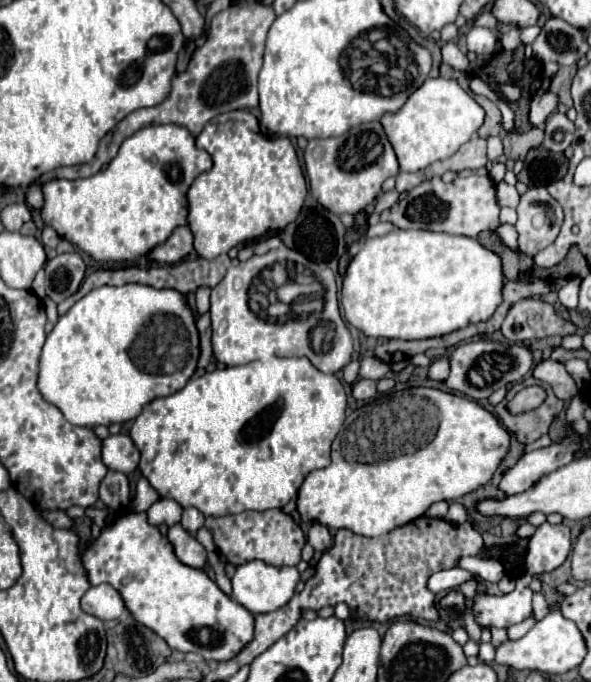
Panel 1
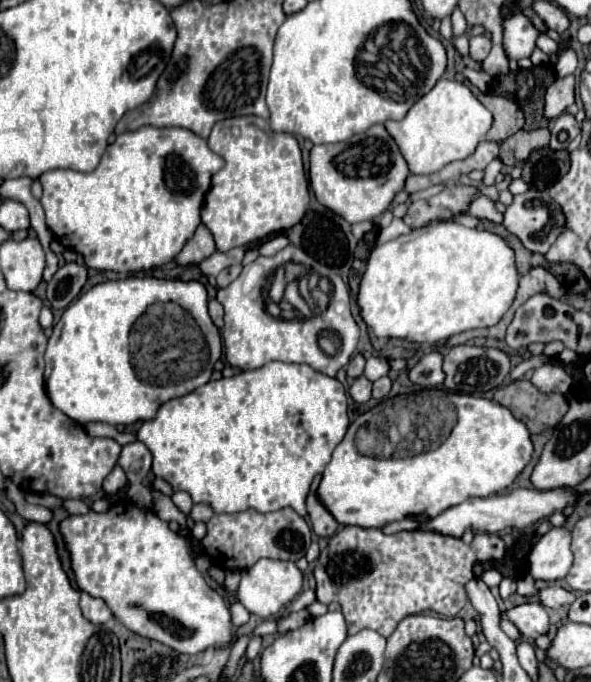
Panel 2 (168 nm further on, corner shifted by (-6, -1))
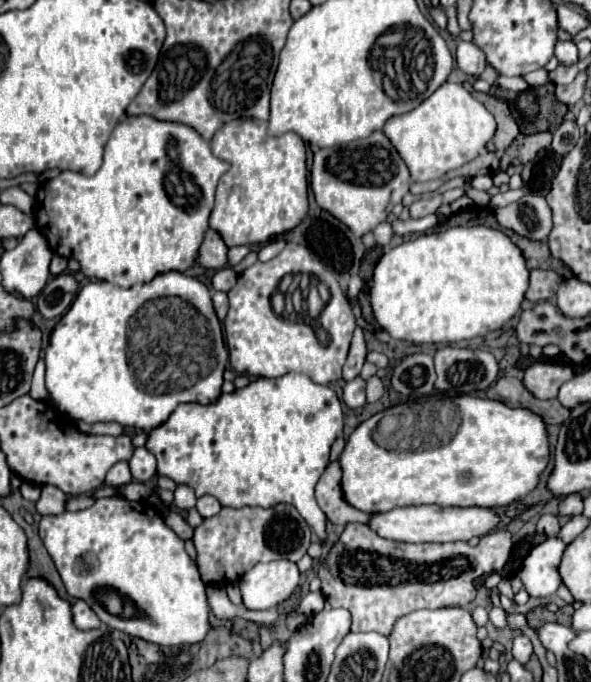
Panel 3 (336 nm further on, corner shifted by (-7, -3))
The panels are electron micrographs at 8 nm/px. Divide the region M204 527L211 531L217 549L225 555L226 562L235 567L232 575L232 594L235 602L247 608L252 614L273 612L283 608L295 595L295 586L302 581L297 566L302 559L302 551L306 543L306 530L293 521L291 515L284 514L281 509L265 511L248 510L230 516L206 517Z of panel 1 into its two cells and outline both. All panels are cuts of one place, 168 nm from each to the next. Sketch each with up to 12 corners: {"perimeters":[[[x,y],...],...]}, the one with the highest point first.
{"perimeters":[[[281,509],[206,517],[235,568],[297,567],[306,530]],[[252,560],[236,567],[231,598],[252,614],[279,610],[302,576]]]}

